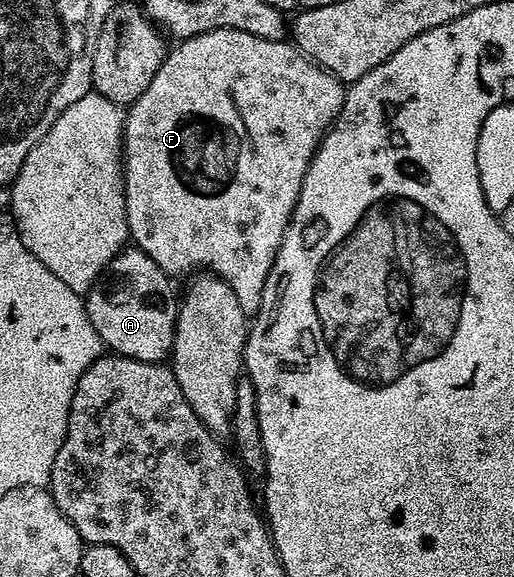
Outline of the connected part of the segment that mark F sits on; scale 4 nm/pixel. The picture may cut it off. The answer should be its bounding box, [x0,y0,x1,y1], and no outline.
[123,29,345,315]

